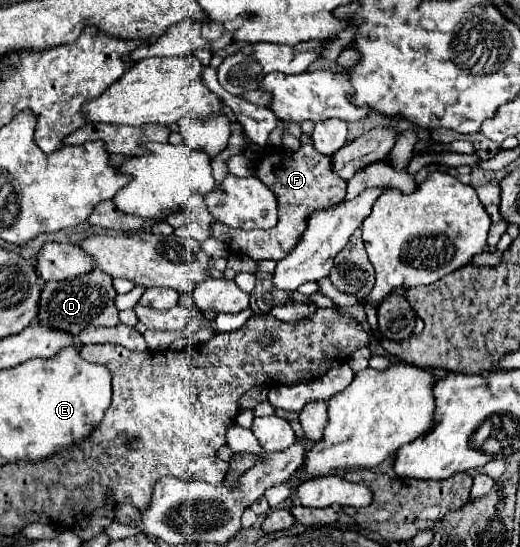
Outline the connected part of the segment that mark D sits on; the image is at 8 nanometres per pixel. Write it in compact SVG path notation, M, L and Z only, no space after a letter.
M94 269L86 275L72 277L66 281L48 281L44 283L42 297L40 297L40 311L38 311L38 323L56 331L70 333L74 339L80 335L80 331L88 327L114 327L120 323L118 309L114 305L116 289L112 287L112 277L104 275L104 271Z

